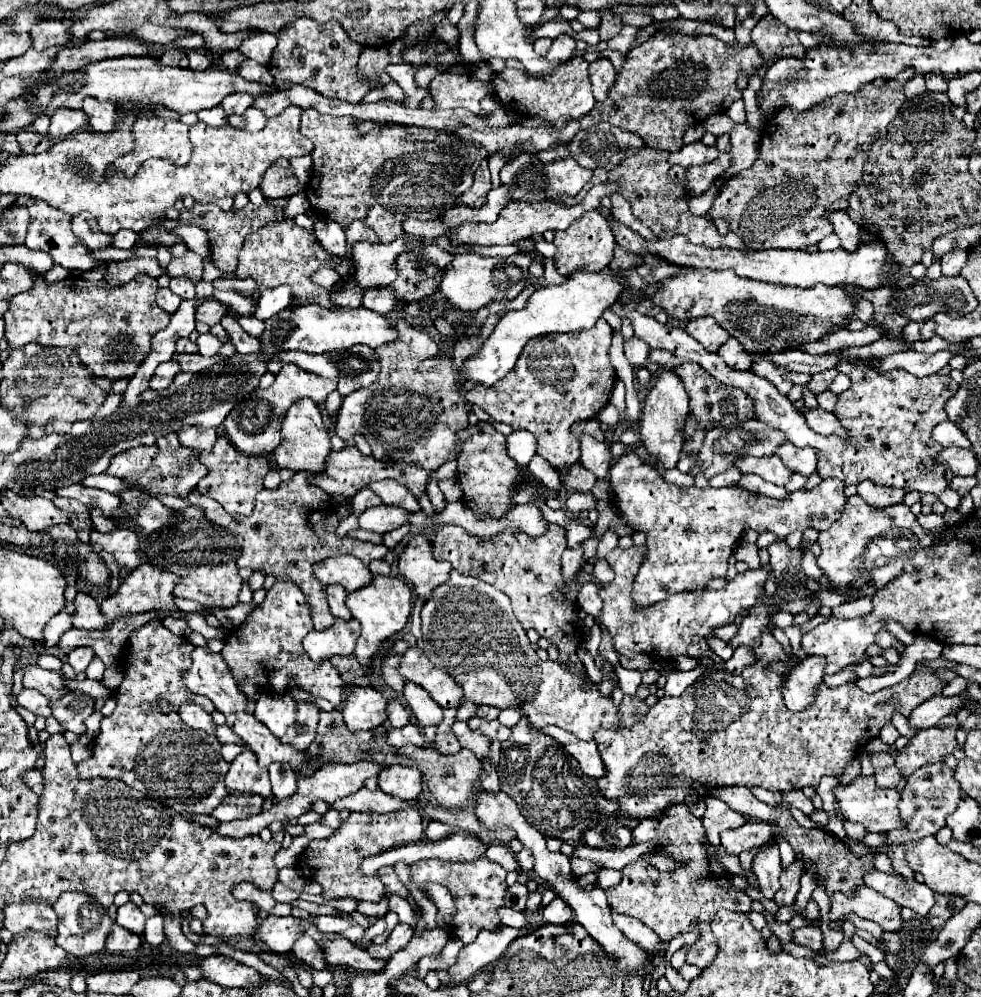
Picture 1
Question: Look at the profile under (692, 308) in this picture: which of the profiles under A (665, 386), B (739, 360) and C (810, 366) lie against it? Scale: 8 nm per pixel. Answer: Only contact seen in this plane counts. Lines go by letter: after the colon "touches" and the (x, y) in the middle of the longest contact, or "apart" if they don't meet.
A: apart
B: touches (741, 345)
C: touches (772, 352)

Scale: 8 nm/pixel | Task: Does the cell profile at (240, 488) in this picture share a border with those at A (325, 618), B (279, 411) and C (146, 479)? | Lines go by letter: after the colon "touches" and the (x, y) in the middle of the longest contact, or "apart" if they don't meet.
A: touches (224, 508)
B: touches (239, 450)
C: touches (205, 468)

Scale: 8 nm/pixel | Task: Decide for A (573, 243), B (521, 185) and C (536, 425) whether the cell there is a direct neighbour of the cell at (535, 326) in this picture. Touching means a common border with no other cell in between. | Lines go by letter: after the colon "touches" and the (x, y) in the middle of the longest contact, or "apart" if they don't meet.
A: touches (585, 270)
B: apart
C: touches (529, 340)

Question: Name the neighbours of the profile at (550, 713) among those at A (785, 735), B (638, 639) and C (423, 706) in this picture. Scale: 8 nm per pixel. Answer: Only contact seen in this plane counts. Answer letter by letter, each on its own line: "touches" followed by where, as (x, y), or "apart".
A: touches (604, 728)
B: apart
C: apart

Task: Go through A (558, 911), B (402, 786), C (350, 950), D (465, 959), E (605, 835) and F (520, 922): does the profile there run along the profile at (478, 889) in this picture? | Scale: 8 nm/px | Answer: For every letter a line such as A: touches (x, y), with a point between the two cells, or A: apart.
A: apart
B: apart
C: apart
D: touches (481, 930)
E: apart
F: touches (498, 914)

